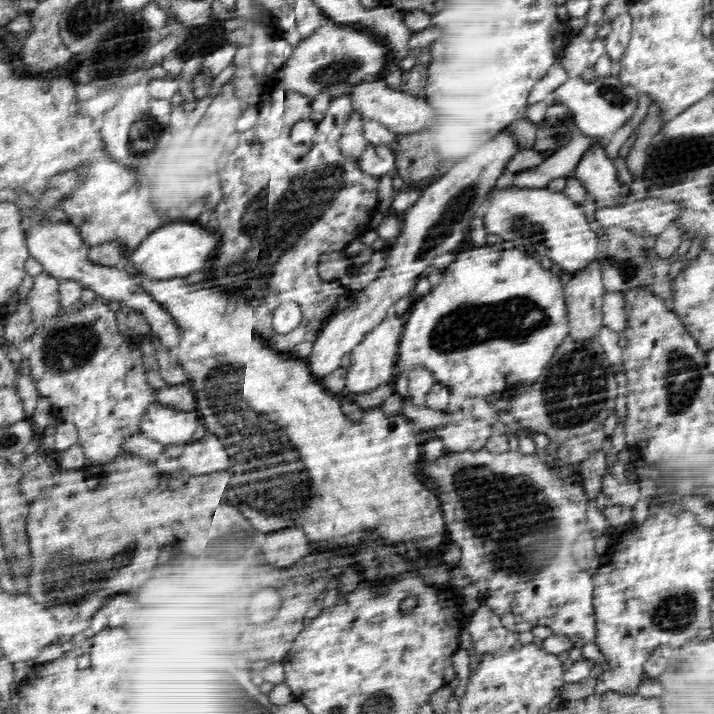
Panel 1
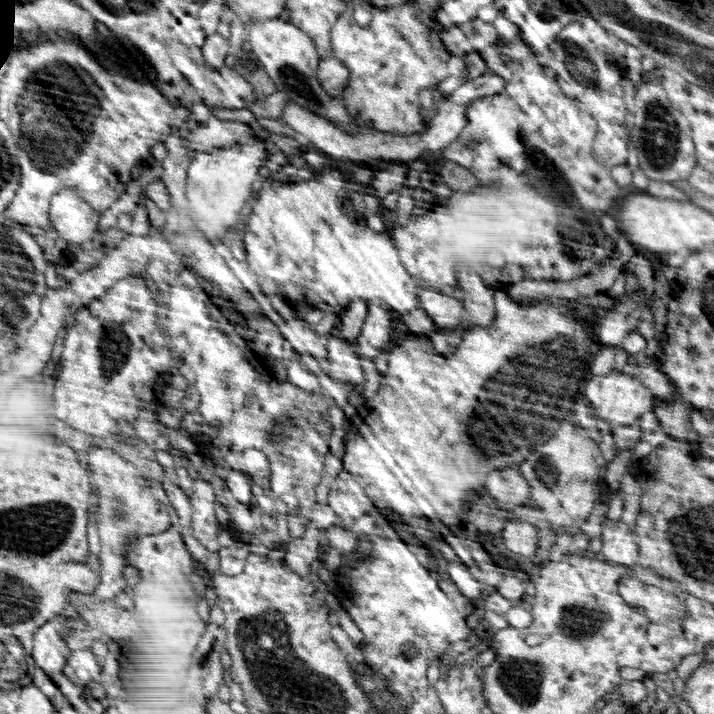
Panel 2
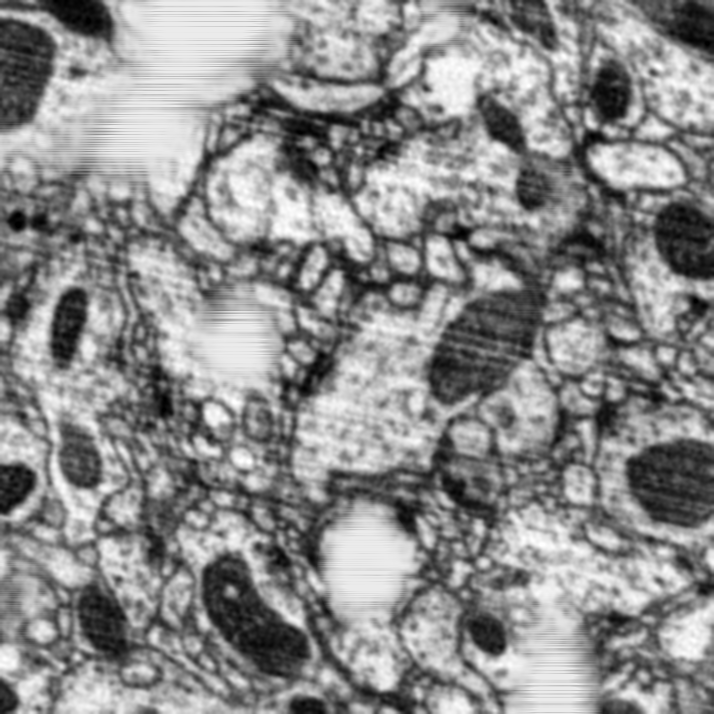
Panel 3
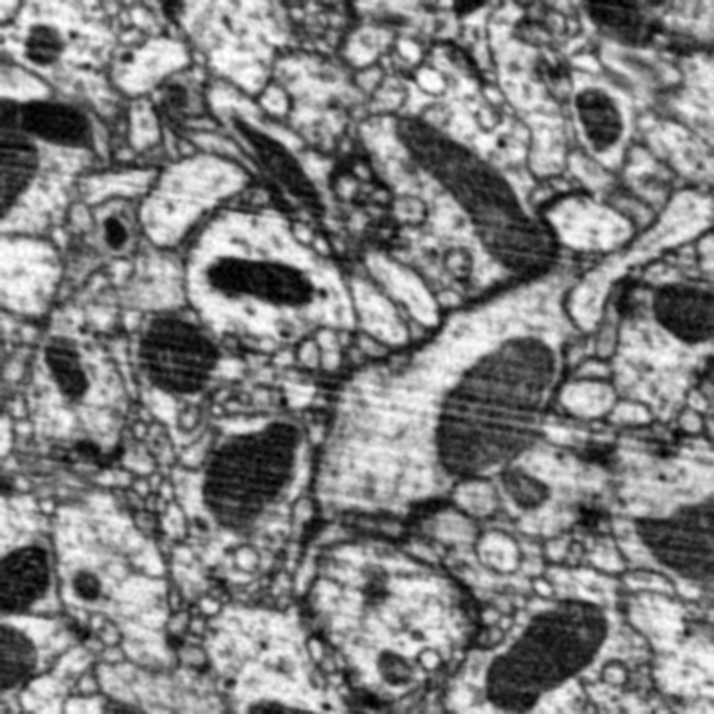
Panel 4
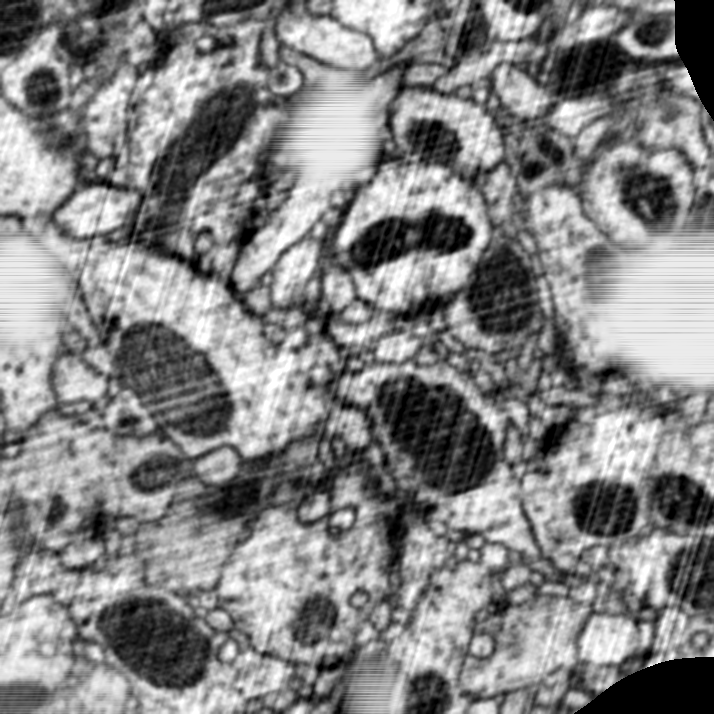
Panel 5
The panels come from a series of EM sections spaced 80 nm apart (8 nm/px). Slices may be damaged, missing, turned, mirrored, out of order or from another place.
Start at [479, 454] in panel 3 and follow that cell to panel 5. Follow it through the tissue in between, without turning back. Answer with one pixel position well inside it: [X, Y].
[221, 466]

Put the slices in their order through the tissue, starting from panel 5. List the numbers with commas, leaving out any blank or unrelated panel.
5, 1, 4, 2, 3

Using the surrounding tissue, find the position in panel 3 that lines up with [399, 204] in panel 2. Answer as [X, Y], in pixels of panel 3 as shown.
[354, 153]

